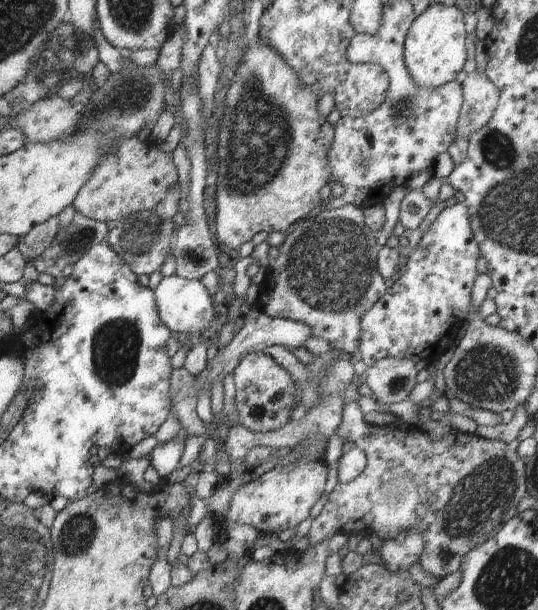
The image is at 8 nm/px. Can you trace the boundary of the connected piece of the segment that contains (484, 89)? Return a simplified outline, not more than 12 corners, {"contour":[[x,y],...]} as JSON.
{"contour":[[483,73],[461,86],[456,137],[469,140],[493,117],[497,86]]}

